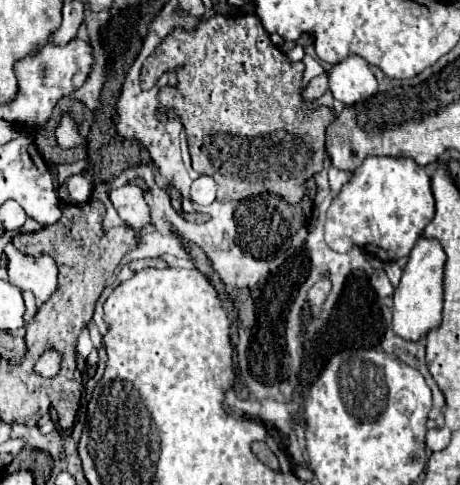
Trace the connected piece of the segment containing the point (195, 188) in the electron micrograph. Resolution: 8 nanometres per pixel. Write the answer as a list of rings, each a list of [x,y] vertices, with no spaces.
[[[200,176],[192,182],[190,198],[196,204],[212,204],[216,200],[216,182],[210,176]]]

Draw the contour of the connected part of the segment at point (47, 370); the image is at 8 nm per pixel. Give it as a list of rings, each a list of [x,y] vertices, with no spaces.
[[[46,350],[40,362],[36,364],[36,372],[44,378],[52,378],[58,374],[58,370],[60,370],[60,354],[56,350]]]

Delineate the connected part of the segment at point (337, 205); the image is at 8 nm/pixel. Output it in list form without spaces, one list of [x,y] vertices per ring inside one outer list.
[[[368,156],[342,186],[338,196],[332,200],[326,218],[326,244],[336,252],[348,252],[352,246],[358,246],[366,252],[376,254],[382,262],[398,260],[408,256],[424,226],[434,216],[434,196],[430,186],[430,176],[410,158],[394,156]]]

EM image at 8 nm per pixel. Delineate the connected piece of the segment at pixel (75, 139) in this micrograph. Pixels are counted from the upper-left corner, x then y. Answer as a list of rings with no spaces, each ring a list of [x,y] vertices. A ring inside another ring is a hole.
[[[64,116],[64,118],[60,120],[60,124],[58,124],[58,128],[56,128],[56,140],[58,140],[58,144],[60,144],[62,148],[74,148],[74,146],[78,146],[78,144],[82,142],[80,132],[78,132],[78,128],[76,128],[76,124],[72,122],[70,116]]]

